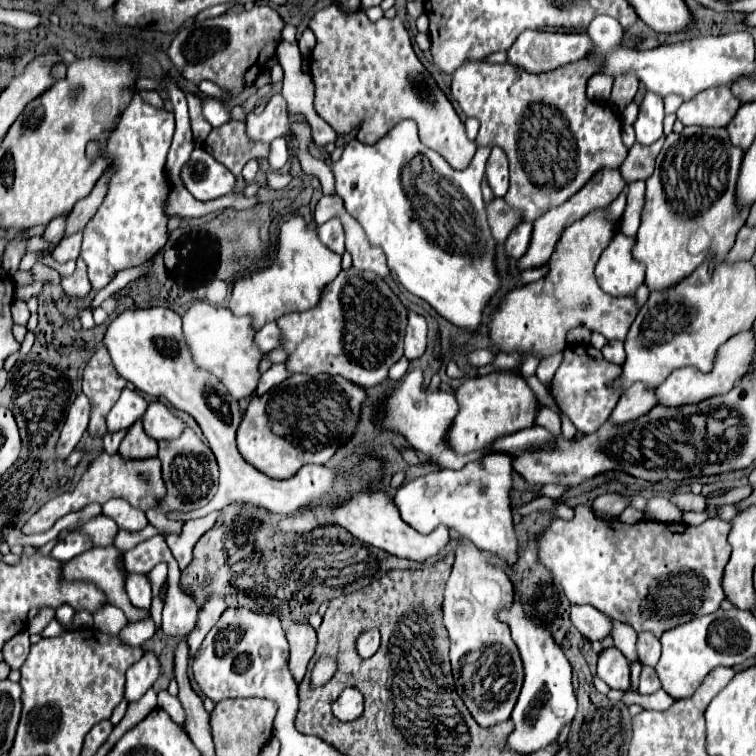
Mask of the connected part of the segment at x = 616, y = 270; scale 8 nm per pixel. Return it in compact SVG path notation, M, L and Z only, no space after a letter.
M618 231L596 265L598 285L610 295L634 295L644 283L644 265L632 257L636 237Z

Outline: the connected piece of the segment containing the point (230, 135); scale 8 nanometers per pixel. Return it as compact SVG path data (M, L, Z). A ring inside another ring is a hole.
M230 121L210 131L208 139L204 141L204 149L226 165L234 175L240 175L242 167L250 159L264 159L268 157L270 145L248 139L242 121Z

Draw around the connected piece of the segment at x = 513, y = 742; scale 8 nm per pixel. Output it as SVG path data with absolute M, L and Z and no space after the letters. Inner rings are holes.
M516 595L514 605L510 609L500 611L498 615L504 623L510 625L512 639L520 649L522 665L524 665L524 683L516 707L512 711L514 731L508 735L504 747L518 751L520 755L530 755L540 747L548 747L558 743L558 735L574 715L576 715L576 695L572 689L572 665L568 663L562 649L554 643L550 633L544 627L532 623L520 605Z

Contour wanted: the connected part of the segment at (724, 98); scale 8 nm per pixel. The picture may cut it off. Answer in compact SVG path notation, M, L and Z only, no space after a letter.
M714 87L714 89L702 91L692 101L682 103L676 115L684 125L722 127L730 123L738 107L740 107L740 101L730 93L730 87Z

